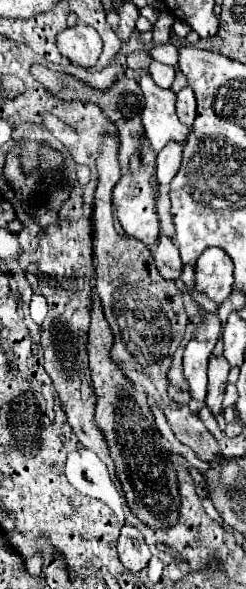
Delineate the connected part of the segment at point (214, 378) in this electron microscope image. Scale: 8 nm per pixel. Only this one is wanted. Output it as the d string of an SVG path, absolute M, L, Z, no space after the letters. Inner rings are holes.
M210 357L210 367L208 367L208 395L206 395L206 407L212 409L214 417L218 417L220 429L224 429L226 421L220 417L220 405L224 399L224 387L226 387L226 377L228 377L230 365L224 357Z

